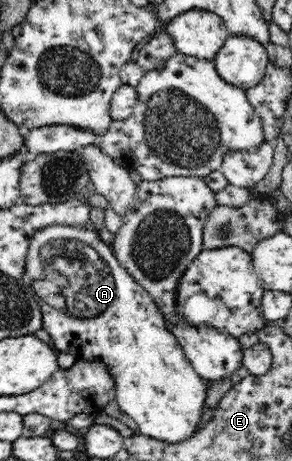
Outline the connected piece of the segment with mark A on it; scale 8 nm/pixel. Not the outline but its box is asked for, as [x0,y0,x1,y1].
[23,225,207,443]

